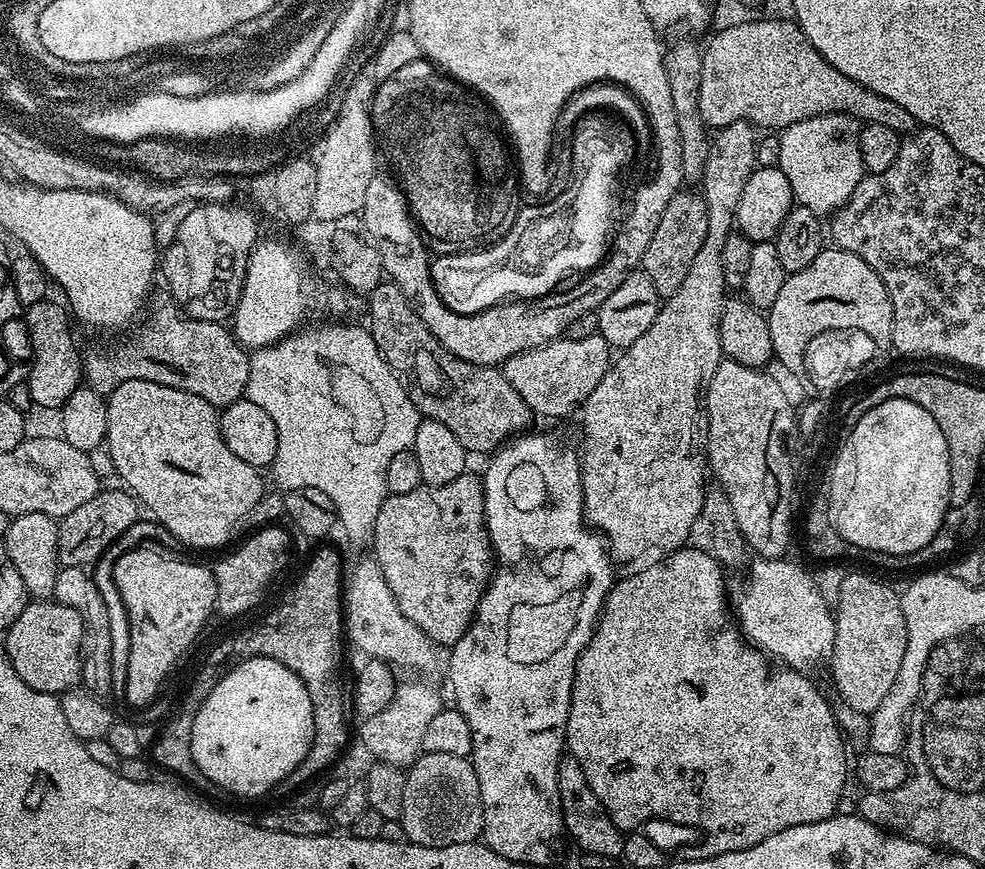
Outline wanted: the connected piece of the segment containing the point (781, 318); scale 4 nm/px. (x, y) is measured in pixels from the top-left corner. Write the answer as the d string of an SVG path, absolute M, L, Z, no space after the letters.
M835 246L825 247L823 252L806 266L806 270L791 273L785 279L778 298L774 298L772 307L767 309L768 329L772 339L772 350L775 359L793 377L800 378L800 360L804 360L804 340L812 336L812 332L820 332L820 328L828 328L828 324L856 324L856 328L865 328L878 342L878 349L892 348L892 300L884 283L866 266L862 258L849 252L843 252Z

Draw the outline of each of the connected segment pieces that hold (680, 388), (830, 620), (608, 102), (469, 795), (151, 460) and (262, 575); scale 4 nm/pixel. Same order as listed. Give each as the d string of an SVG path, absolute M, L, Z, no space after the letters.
M747 120L730 122L730 126L719 129L711 137L710 154L702 177L702 195L708 207L708 237L702 242L702 250L698 250L694 257L686 282L661 303L658 318L650 322L650 330L646 330L638 342L623 349L617 360L615 357L602 382L594 386L582 405L584 514L589 525L602 533L617 561L640 560L652 551L671 554L685 547L694 522L703 510L704 471L709 471L710 461L702 439L702 389L710 378L714 378L714 370L718 370L722 359L718 326L726 299L726 285L720 255L726 238L734 230L742 190L746 190L750 174L757 169L757 139L757 129Z
M756 558L751 561L752 573L740 592L740 597L734 600L734 616L740 619L738 628L741 633L761 652L769 657L777 656L781 665L797 670L809 670L815 664L820 664L831 657L836 646L836 617L833 609L824 601L820 588L799 568L791 564L788 558L770 560Z
M609 82L587 86L587 88L578 91L575 96L570 98L557 117L556 127L554 127L552 140L550 142L549 156L551 171L549 188L544 195L546 200L560 197L567 187L568 189L571 187L573 175L571 139L578 124L576 122L582 114L592 112L600 108L610 108L614 110L632 126L633 130L636 132L636 144L638 147L648 147L649 149L653 145L654 138L651 134L648 118L645 115L643 108L640 107L640 104L637 103L635 97L632 96L630 92L619 85L614 85Z
M425 752L407 769L404 778L402 825L409 841L427 848L470 844L481 839L484 811L476 771L471 759L454 754Z
M129 380L110 393L106 447L114 458L116 476L124 479L123 487L149 508L151 515L165 533L177 536L192 548L220 548L244 523L250 510L266 492L261 469L242 462L222 438L218 409L206 398L162 386L158 382Z
M280 526L258 527L251 533L245 544L240 544L229 556L214 564L216 577L217 613L224 616L240 616L248 612L264 596L264 591L272 584L272 579L284 568L288 560L288 536Z

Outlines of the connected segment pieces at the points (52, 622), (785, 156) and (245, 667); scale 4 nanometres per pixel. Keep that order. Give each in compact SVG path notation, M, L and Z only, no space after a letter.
M34 600L24 608L5 633L4 651L28 686L42 693L75 687L83 673L82 638L86 633L83 613L55 600Z
M831 112L825 116L806 118L796 122L779 133L780 162L779 168L786 178L790 178L790 186L795 203L802 208L814 210L821 218L831 217L855 194L856 188L866 175L866 169L860 149L861 121L843 112Z
M251 656L249 660L241 660L229 672L225 671L221 675L220 681L214 686L214 690L204 700L202 705L196 711L194 718L194 726L192 727L192 753L194 754L194 762L198 766L198 770L202 770L202 774L208 779L209 785L217 784L220 788L225 788L228 792L233 792L236 796L260 796L263 792L268 792L271 788L275 789L281 780L296 769L306 758L306 754L312 745L312 735L314 734L314 718L312 717L312 703L308 697L306 686L300 679L293 674L286 666L282 666L282 662L271 660L265 656Z

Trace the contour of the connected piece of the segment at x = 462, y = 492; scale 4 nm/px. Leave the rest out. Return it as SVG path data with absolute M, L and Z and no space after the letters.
M465 474L454 478L454 482L446 482L446 486L434 486L433 488L422 486L418 490L410 490L410 494L389 494L385 496L382 502L382 510L378 510L378 522L374 522L374 534L370 541L370 548L376 551L374 553L375 562L382 570L402 614L406 618L410 618L410 622L414 622L414 626L418 626L418 630L422 630L428 635L432 639L432 643L437 646L443 646L443 644L451 646L463 638L466 630L476 618L480 600L494 575L492 542L488 536L488 529L484 525L484 486L479 475L472 475Z

